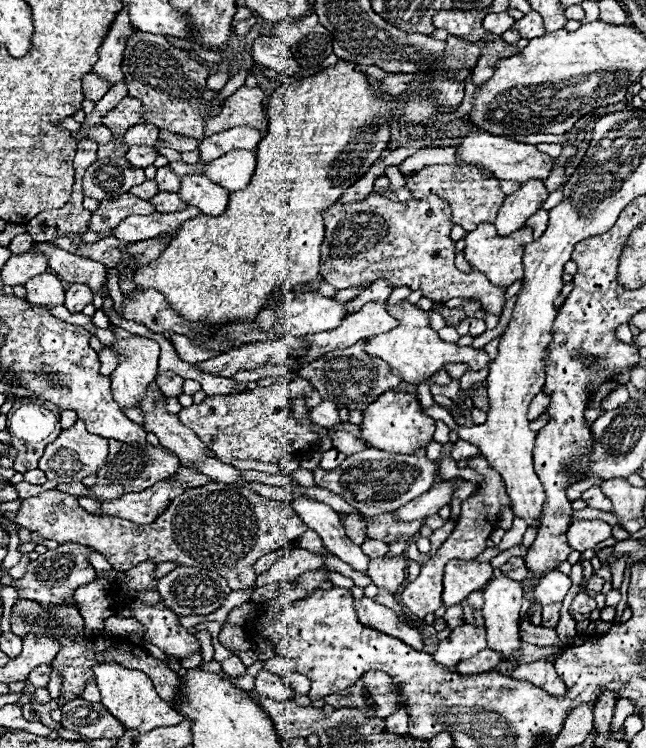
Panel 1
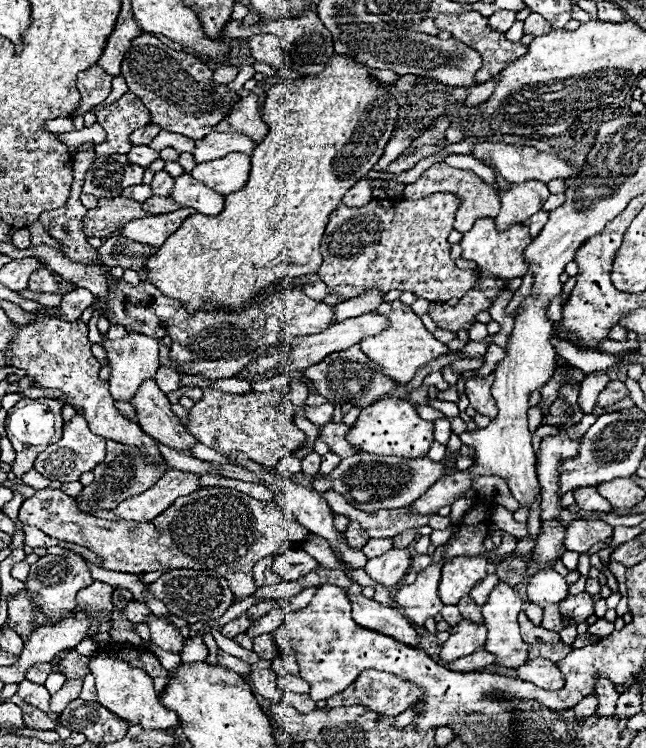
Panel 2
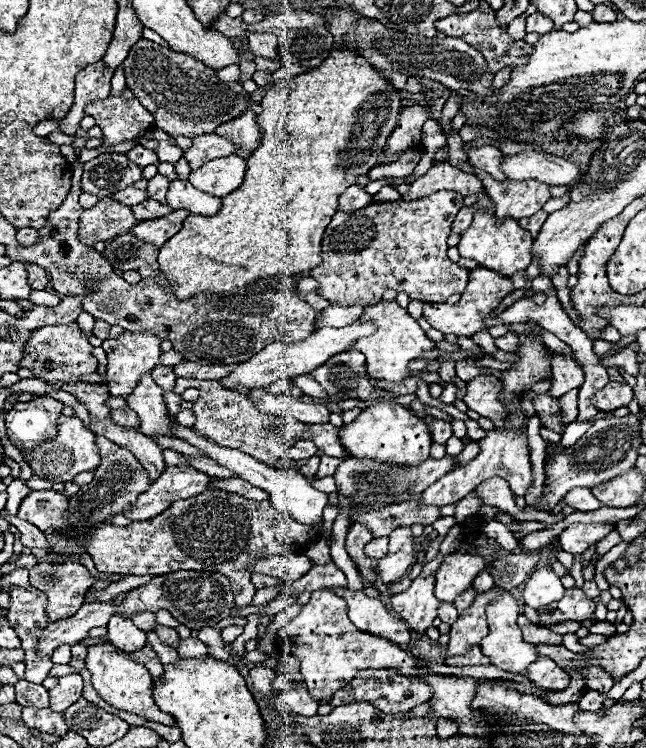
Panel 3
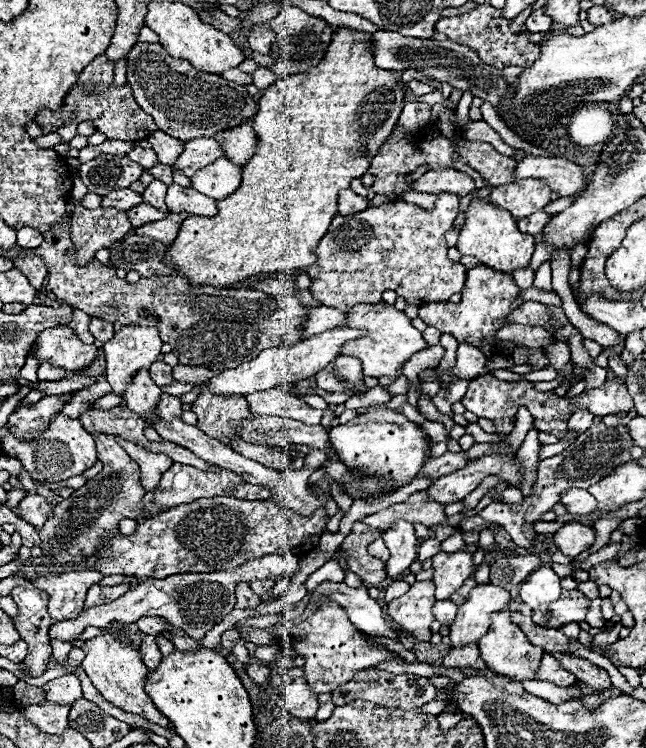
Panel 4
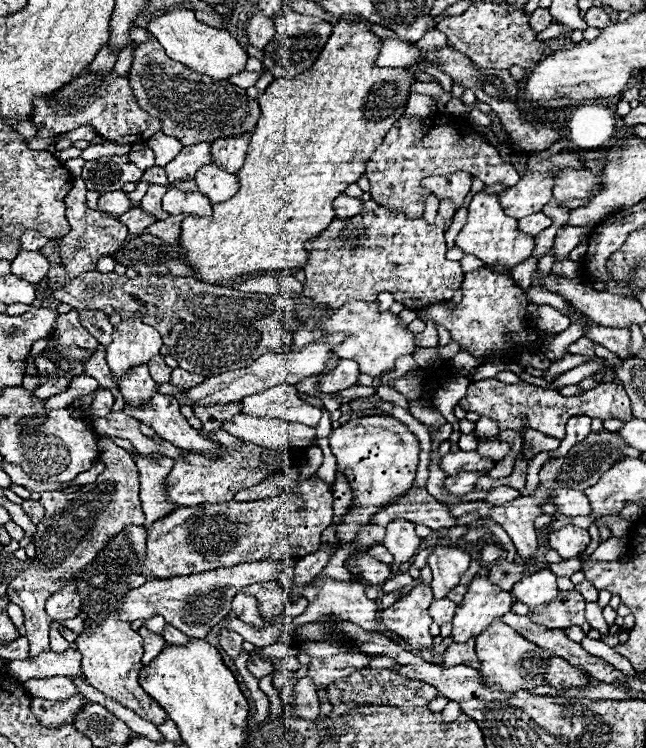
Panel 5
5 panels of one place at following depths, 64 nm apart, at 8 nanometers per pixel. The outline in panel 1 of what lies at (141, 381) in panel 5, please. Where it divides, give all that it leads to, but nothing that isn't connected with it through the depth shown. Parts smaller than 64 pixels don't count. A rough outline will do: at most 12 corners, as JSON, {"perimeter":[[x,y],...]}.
{"perimeter":[[152,382],[140,400],[144,430],[186,464],[200,464],[206,444],[164,408]]}

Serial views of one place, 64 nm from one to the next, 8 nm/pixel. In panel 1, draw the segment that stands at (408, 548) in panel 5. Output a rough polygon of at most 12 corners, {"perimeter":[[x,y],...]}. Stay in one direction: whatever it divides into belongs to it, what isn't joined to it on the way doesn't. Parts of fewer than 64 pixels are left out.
{"perimeter":[[382,556],[368,564],[378,588],[396,594],[406,578],[404,556]]}

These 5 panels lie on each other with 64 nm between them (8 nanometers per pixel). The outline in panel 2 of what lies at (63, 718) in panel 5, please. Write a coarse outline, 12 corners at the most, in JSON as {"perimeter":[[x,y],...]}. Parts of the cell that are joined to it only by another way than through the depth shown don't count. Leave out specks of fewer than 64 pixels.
{"perimeter":[[17,694],[8,701],[20,706],[24,724],[38,730],[56,730],[58,720],[26,704]]}

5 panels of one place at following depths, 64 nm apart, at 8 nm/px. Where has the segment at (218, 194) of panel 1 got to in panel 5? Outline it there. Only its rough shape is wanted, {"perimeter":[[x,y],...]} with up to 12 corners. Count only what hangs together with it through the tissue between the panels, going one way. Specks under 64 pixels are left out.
{"perimeter":[[170,188],[162,200],[168,214],[210,216],[212,204],[200,192]]}

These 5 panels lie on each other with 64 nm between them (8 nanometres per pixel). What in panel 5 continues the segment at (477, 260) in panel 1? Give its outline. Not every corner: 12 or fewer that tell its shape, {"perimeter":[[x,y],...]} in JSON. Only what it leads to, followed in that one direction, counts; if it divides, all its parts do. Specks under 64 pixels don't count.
{"perimeter":[[480,190],[456,238],[464,254],[508,268],[530,258],[534,236]]}

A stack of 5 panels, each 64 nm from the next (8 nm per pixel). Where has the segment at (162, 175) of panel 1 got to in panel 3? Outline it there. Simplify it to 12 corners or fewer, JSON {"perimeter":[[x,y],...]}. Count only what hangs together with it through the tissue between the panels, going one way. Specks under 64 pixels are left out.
{"perimeter":[[156,176],[148,182],[148,198],[166,202],[168,182],[164,176]]}

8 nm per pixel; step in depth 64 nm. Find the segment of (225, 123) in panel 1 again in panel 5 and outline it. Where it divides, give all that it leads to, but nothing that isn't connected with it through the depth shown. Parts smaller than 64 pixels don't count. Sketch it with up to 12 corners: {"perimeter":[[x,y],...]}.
{"perimeter":[[250,134],[216,140],[212,164],[236,174],[244,164]]}

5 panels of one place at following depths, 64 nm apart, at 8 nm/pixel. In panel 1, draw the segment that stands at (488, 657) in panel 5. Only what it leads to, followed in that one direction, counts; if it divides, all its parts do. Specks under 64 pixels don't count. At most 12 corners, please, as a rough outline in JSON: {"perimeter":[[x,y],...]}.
{"perimeter":[[498,568],[484,590],[488,648],[520,656],[520,582]]}

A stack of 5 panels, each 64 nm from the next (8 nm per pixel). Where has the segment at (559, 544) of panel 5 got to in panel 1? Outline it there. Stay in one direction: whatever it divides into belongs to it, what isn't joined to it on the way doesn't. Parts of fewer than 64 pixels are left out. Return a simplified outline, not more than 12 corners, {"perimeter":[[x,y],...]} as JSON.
{"perimeter":[[574,520],[566,536],[572,550],[584,552],[610,538],[602,520]]}

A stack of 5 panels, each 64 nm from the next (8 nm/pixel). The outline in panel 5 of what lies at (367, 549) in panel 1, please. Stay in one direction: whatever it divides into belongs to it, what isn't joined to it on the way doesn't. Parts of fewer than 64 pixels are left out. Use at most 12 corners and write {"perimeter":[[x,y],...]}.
{"perimeter":[[376,544],[368,550],[368,556],[384,564],[392,564],[392,554]]}

